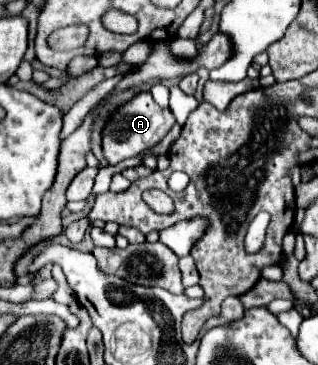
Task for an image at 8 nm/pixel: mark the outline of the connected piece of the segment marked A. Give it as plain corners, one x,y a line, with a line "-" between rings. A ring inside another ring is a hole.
152,93
136,95
124,107
120,107
120,111
116,111
112,115
110,123
104,129
102,147
104,147
104,155
106,155
108,163
114,165
114,163
120,163
120,161
124,161
128,157
136,157
138,153
142,153
146,149
152,149
174,127
174,123
176,121
174,121
174,115
170,113
170,109
162,109
152,99

